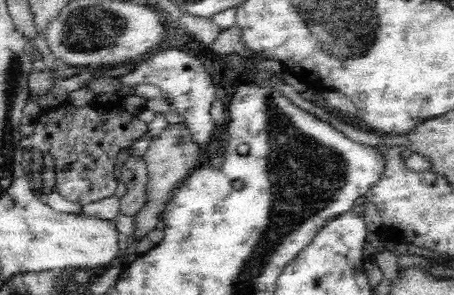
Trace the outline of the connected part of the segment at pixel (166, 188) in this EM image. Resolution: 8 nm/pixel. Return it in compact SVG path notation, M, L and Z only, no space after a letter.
M185 122L181 124L170 124L150 145L146 155L146 185L145 200L142 209L134 215L134 232L131 234L135 242L146 238L150 231L156 229L158 221L162 220L163 211L168 202L172 200L172 191L189 175L188 171L196 165L198 159L198 146L192 142Z

